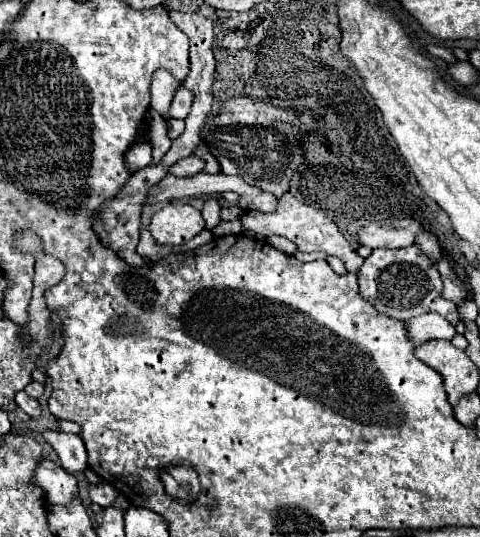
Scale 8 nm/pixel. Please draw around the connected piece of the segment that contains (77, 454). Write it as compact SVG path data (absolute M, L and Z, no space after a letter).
M45 431L43 437L57 451L65 471L77 473L87 469L87 451L81 437L63 431Z

